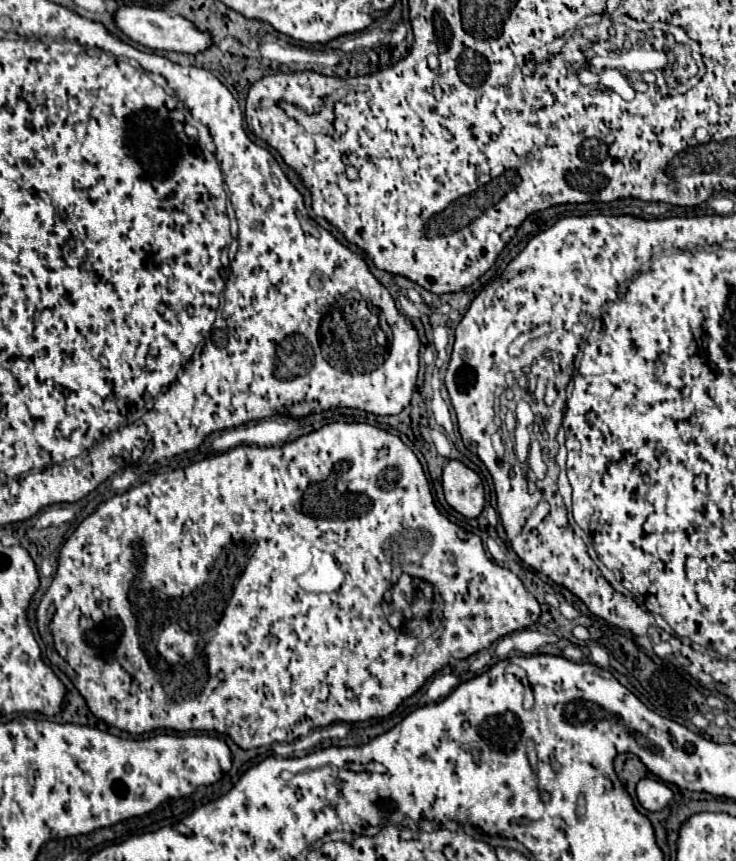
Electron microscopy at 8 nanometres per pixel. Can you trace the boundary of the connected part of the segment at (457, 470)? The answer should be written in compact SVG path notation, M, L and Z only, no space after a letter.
M449 460L443 468L443 494L447 504L465 518L477 518L485 506L479 476L459 460Z

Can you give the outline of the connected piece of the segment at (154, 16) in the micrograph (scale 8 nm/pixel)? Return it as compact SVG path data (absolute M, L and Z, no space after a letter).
M121 6L113 14L113 18L115 18L117 28L123 34L127 34L133 42L143 44L151 50L175 50L175 52L185 52L185 54L197 54L211 46L211 36L207 32L199 32L189 20L181 16L169 16L163 10L141 8L141 6Z

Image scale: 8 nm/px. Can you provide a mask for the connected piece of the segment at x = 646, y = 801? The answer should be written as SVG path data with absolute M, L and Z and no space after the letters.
M641 780L637 784L637 800L645 810L663 810L673 798L673 792L659 780Z

